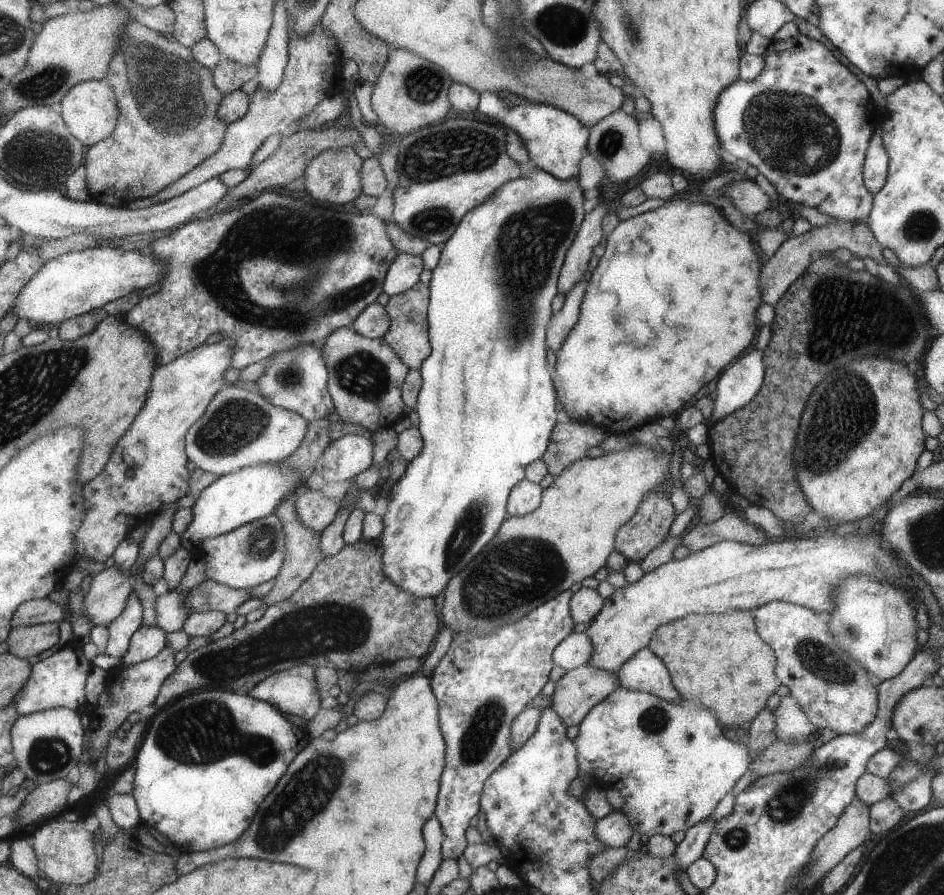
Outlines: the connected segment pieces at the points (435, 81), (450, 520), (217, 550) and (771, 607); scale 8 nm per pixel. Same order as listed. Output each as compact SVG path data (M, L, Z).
M397 47L390 49L386 67L373 85L371 106L380 124L399 137L409 135L419 128L443 120L449 112L449 89L452 86L449 74L431 61L416 56L409 50Z
M542 169L531 170L531 176L512 179L499 187L489 198L478 207L468 211L458 224L454 235L443 246L437 265L431 270L429 307L426 318L429 322L429 342L431 353L423 360L419 373L421 387L416 397L417 428L422 439L421 451L413 458L403 475L394 484L392 495L388 500L387 511L382 517L381 546L382 576L396 588L416 598L435 599L453 577L466 568L472 559L498 533L506 516L506 500L511 490L524 478L525 469L535 460L541 458L549 447L550 433L553 431L557 412L555 412L555 392L551 384L551 374L545 368L545 324L551 316L551 300L557 294L555 280L558 280L567 248L573 242L587 208L583 198L583 188L578 183L578 176L566 180L553 177Z
M268 515L243 524L215 537L202 539L187 548L191 560L200 559L204 565L203 577L229 589L253 589L273 579L285 561L286 536L282 520Z
M772 601L752 610L754 626L758 636L774 650L777 663L774 672L781 684L789 690L789 696L801 706L810 718L810 724L829 732L857 733L875 719L875 704L878 704L878 688L868 677L869 672L849 653L838 647L835 636L830 632L830 614L785 602Z

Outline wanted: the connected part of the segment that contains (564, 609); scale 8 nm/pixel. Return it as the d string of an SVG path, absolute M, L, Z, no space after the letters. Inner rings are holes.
M570 589L548 599L531 613L515 623L499 628L491 635L478 636L460 633L453 636L449 649L431 672L430 688L438 702L439 722L445 740L445 759L441 783L439 784L438 803L435 804L435 818L440 823L443 841L440 845L442 860L457 858L465 848L465 828L469 820L479 812L479 794L489 777L511 754L509 726L523 706L543 688L551 671L551 652L562 643L571 632L573 618L570 616Z

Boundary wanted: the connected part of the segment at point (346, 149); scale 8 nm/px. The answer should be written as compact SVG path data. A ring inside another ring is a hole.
M340 145L330 147L314 155L305 169L302 171L302 183L305 190L321 200L321 202L351 202L360 195L360 167L361 158L355 153L355 148L351 146Z

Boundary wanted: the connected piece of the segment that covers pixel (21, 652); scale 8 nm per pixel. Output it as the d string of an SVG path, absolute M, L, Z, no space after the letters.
M58 623L16 625L12 628L7 644L14 656L29 658L45 652L59 642Z

